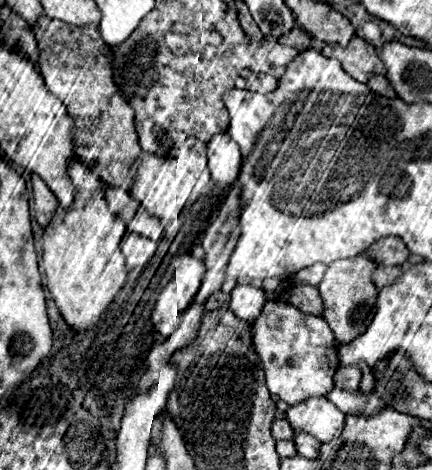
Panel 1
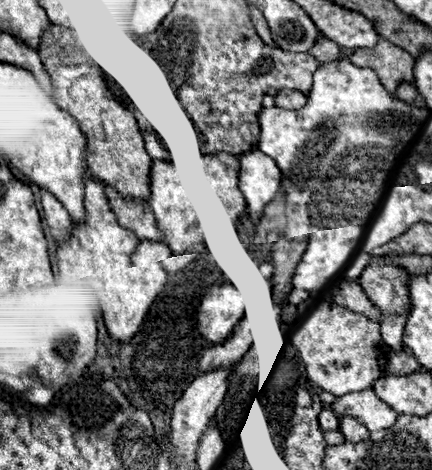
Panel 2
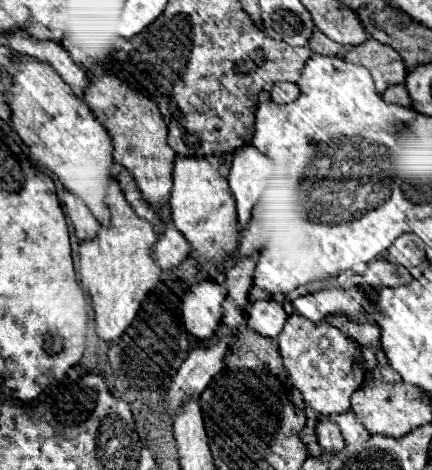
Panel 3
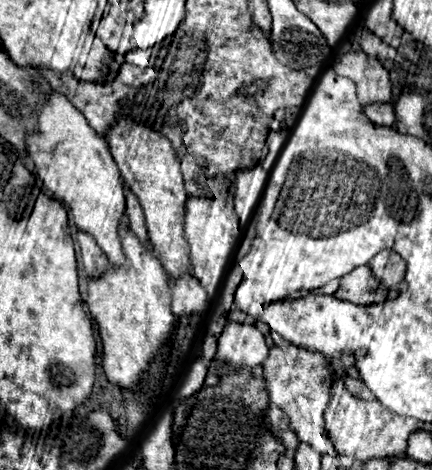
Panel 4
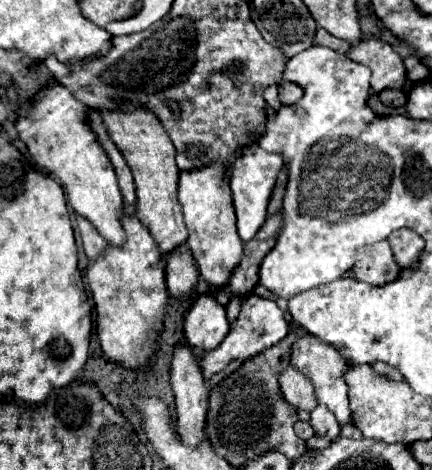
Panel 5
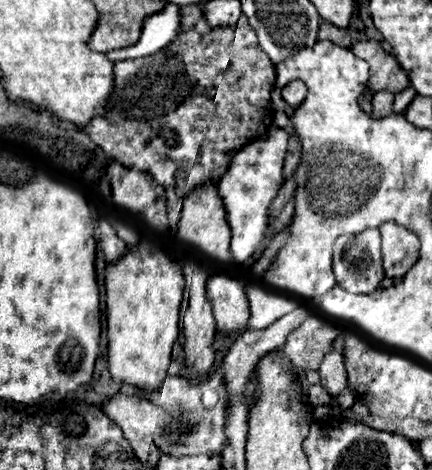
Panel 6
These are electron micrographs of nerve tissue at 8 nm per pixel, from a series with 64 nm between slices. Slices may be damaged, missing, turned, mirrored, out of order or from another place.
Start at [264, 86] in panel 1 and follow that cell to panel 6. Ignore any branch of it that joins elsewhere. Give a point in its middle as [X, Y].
[296, 92]

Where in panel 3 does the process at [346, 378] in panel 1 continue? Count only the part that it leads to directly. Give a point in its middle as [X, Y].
[381, 373]

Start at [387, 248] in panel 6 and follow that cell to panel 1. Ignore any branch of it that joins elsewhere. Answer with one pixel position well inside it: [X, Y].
[390, 251]

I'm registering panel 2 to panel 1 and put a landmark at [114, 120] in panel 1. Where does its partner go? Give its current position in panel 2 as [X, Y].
[115, 123]

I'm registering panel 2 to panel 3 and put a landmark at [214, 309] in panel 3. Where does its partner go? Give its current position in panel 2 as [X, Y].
[233, 321]

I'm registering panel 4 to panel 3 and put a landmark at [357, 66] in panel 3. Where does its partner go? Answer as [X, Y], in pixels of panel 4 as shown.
[343, 79]

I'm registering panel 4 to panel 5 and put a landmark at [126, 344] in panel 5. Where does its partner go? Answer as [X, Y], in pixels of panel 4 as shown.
[136, 381]

